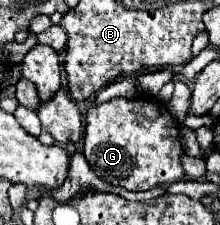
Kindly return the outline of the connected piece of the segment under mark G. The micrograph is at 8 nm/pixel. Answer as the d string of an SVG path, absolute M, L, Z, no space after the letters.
M110 99L86 111L84 157L92 171L106 183L128 191L150 191L184 177L178 135L180 125L160 103L152 99Z

